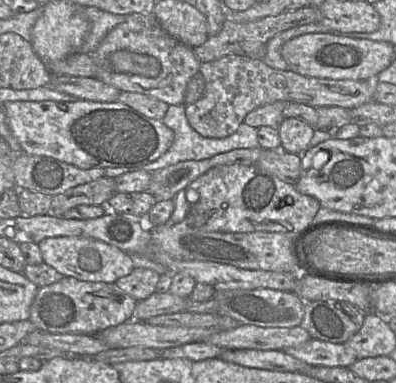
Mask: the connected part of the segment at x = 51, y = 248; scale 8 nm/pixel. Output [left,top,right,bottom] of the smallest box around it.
[38,237,135,283]

